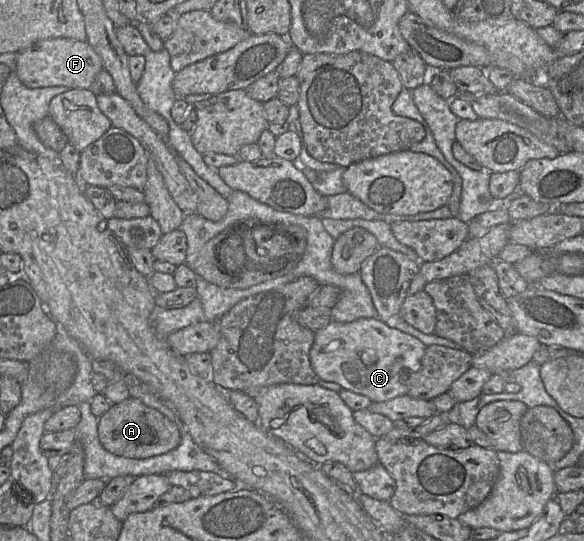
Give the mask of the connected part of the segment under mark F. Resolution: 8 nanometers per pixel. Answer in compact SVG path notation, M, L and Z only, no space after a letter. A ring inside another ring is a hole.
M51 38L36 42L17 52L16 71L20 81L29 88L65 86L89 89L103 69L102 61L87 41Z

